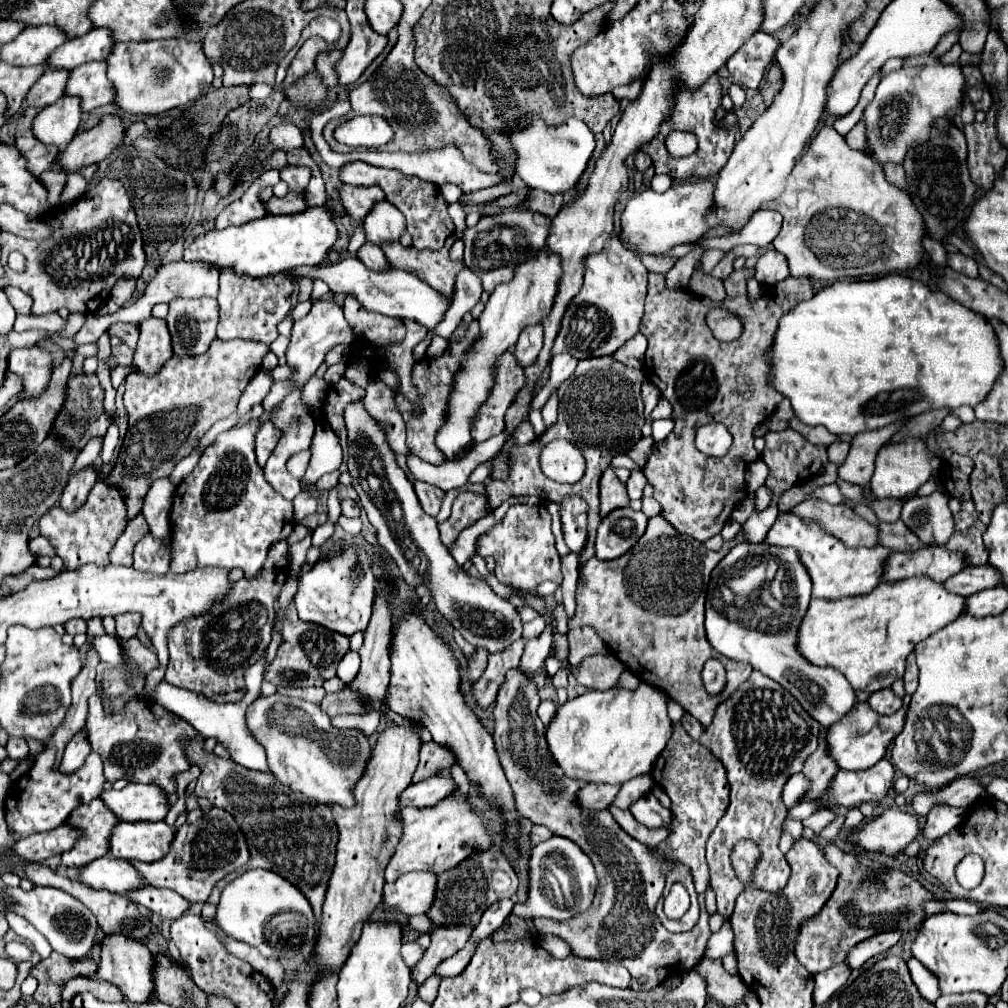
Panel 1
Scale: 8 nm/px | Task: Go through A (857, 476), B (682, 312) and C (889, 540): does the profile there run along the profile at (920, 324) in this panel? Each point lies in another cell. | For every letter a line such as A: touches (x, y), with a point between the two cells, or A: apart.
A: touches (877, 429)
B: touches (774, 344)
C: apart

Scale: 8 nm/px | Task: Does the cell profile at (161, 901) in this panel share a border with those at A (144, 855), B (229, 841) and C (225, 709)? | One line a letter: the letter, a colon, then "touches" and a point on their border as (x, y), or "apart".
A: apart
B: touches (171, 890)
C: apart

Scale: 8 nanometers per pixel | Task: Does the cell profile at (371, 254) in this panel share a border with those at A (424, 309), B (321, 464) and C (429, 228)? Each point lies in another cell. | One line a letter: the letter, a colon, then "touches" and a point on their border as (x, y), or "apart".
A: touches (370, 268)
B: apart
C: apart

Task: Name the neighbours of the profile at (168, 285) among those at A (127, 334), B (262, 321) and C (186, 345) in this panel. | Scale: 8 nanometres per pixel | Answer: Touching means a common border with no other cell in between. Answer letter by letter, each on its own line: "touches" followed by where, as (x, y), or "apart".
A: touches (127, 322)
B: touches (218, 283)
C: touches (193, 298)

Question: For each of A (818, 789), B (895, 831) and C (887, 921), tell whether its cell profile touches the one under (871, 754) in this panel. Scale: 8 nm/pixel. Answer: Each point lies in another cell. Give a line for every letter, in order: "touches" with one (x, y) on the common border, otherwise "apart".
A: touches (828, 750)
B: apart
C: apart

